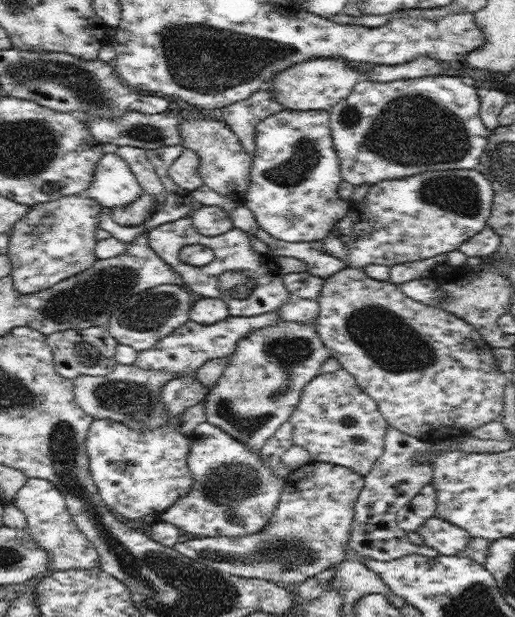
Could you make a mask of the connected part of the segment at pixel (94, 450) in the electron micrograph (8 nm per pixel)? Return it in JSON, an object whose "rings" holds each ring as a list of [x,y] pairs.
{"rings":[[[94,419],[86,439],[89,470],[101,499],[111,511],[117,511],[129,520],[140,519],[151,514],[161,515],[175,501],[189,493],[192,484],[191,472],[187,466],[190,445],[190,438],[183,436],[171,423],[151,431],[139,432],[111,419]]]}

